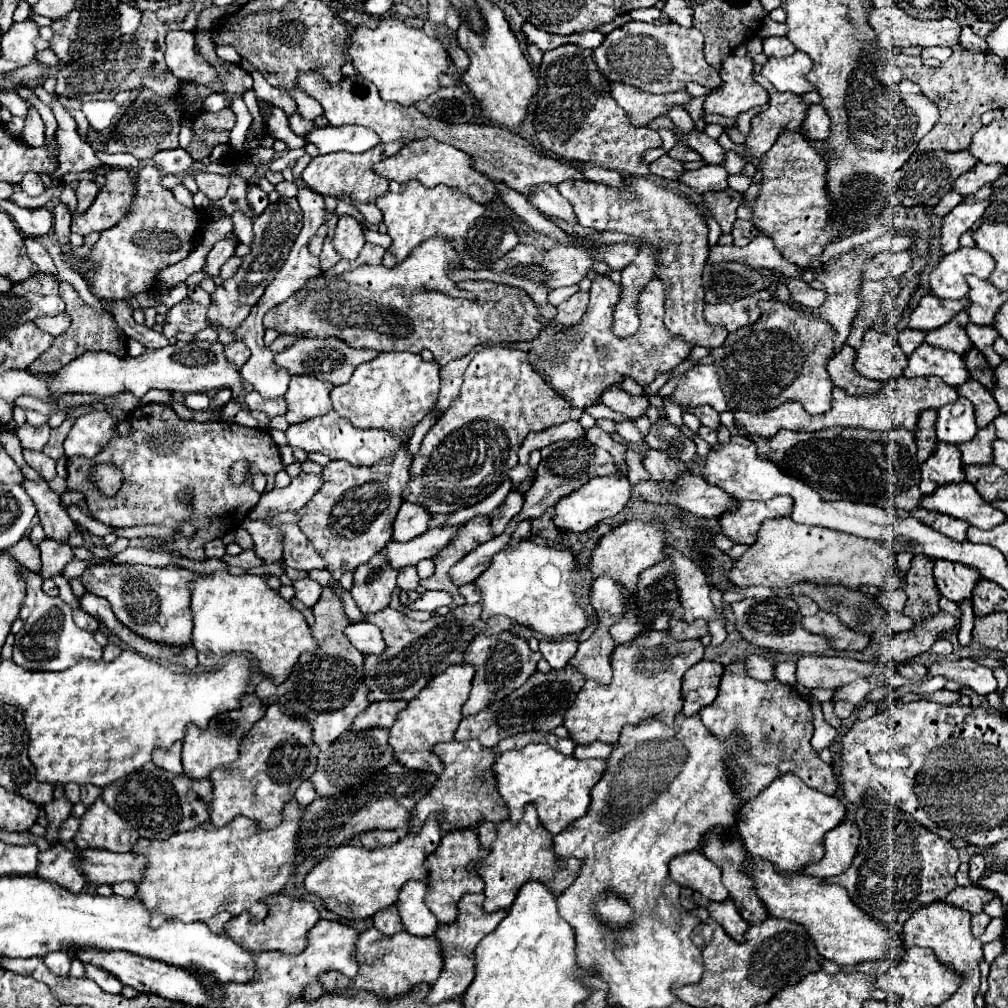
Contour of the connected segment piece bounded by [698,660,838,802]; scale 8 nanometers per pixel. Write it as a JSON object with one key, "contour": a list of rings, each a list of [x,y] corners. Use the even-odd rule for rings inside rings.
{"contour":[[[734,660],[730,662],[726,668],[724,668],[724,676],[722,676],[722,682],[720,682],[720,690],[718,690],[718,696],[716,700],[702,708],[700,712],[700,718],[702,718],[702,724],[714,734],[714,736],[730,736],[730,732],[742,732],[746,738],[746,748],[752,750],[750,754],[742,754],[740,756],[740,764],[738,768],[738,776],[736,776],[736,782],[734,786],[740,790],[740,796],[742,800],[750,800],[754,798],[760,790],[764,790],[774,778],[778,778],[780,774],[786,774],[786,772],[792,772],[796,774],[798,778],[802,778],[810,788],[816,788],[824,794],[834,794],[836,788],[838,788],[838,782],[836,782],[836,776],[834,776],[834,770],[830,764],[822,762],[818,752],[812,750],[810,746],[810,738],[812,738],[812,732],[814,732],[814,724],[812,724],[812,710],[810,710],[810,704],[796,692],[796,688],[788,686],[788,684],[782,684],[778,680],[770,680],[770,682],[758,682],[754,680],[748,670],[746,670],[746,662],[744,660]],[[800,752],[800,758],[804,756],[804,766],[798,766],[794,762],[794,754]]]}

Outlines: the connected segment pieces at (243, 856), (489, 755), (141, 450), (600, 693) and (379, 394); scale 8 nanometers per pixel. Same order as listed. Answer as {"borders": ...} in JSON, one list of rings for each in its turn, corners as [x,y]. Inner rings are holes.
{"borders":[[[[292,798],[284,806],[284,818],[276,828],[262,830],[256,822],[248,818],[234,818],[226,826],[214,826],[212,822],[206,822],[202,826],[196,826],[194,830],[178,832],[170,836],[168,840],[148,840],[140,838],[132,852],[148,856],[146,874],[144,880],[138,884],[138,898],[154,910],[152,926],[160,926],[168,918],[178,918],[182,922],[204,922],[212,918],[218,912],[230,912],[232,916],[240,912],[248,912],[254,922],[264,920],[268,914],[266,896],[278,894],[284,890],[286,882],[296,872],[296,858],[298,858],[298,830],[302,820],[304,808],[298,804],[296,798]]],[[[476,738],[464,740],[464,742],[444,742],[436,744],[434,752],[444,762],[444,772],[438,776],[436,786],[426,794],[420,804],[414,810],[412,816],[412,828],[420,828],[430,814],[440,816],[446,824],[450,824],[450,830],[454,828],[474,828],[474,824],[480,824],[484,820],[502,822],[508,818],[508,806],[498,796],[496,788],[496,774],[492,770],[496,762],[494,748],[484,748]]],[[[166,404],[138,406],[130,418],[130,424],[132,424],[132,430],[126,438],[116,432],[114,438],[110,440],[110,444],[92,460],[68,458],[68,488],[80,490],[85,495],[90,514],[96,520],[106,522],[110,526],[122,526],[122,528],[124,526],[130,526],[130,528],[132,526],[168,526],[168,528],[174,528],[174,538],[166,540],[166,544],[156,550],[176,552],[188,560],[204,562],[206,560],[204,544],[214,538],[220,538],[226,532],[236,530],[244,522],[244,518],[248,518],[248,512],[260,500],[261,494],[252,490],[250,482],[234,484],[230,480],[230,468],[234,462],[242,460],[242,462],[250,464],[250,472],[261,472],[268,478],[272,478],[276,472],[282,470],[280,450],[264,428],[260,432],[260,428],[246,428],[246,426],[232,424],[232,422],[212,422],[212,424],[184,422]],[[94,464],[112,464],[112,466],[120,468],[120,472],[124,474],[124,484],[115,496],[107,497],[90,484]],[[184,492],[190,492],[190,500],[182,500]],[[184,522],[196,526],[196,532],[190,538],[186,538],[180,532],[180,524],[184,524]]],[[[650,630],[628,644],[620,644],[612,654],[614,678],[610,684],[596,684],[586,680],[580,688],[576,702],[564,716],[564,726],[570,738],[578,744],[590,742],[618,742],[626,724],[638,724],[648,716],[660,716],[666,724],[682,710],[682,676],[696,662],[704,660],[704,644],[700,640],[674,640],[668,632]]],[[[382,352],[374,360],[360,364],[352,378],[332,388],[334,410],[348,418],[358,428],[386,428],[404,438],[412,436],[412,428],[434,408],[440,378],[436,362],[424,362],[420,354],[410,352]]]]}

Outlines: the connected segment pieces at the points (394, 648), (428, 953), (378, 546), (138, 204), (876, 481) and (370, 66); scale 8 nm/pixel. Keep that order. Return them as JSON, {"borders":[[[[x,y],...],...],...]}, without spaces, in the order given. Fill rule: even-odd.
{"borders":[[[[480,602],[476,604],[464,604],[454,610],[450,610],[446,616],[434,614],[426,622],[416,622],[408,616],[404,616],[398,610],[384,608],[376,614],[369,614],[364,622],[376,624],[382,630],[386,652],[380,656],[366,656],[364,664],[364,680],[370,688],[370,702],[378,700],[412,700],[416,698],[426,684],[442,674],[452,664],[464,662],[464,652],[474,640],[478,632],[502,632],[510,630],[512,620],[506,620],[506,616],[492,616],[488,620],[480,618]]],[[[376,928],[362,932],[356,942],[356,958],[360,960],[360,970],[350,980],[350,984],[348,984],[348,978],[340,976],[338,972],[328,972],[328,974],[320,976],[320,982],[324,984],[324,988],[328,992],[356,988],[356,990],[372,992],[380,998],[394,998],[394,996],[408,992],[408,988],[412,988],[414,984],[420,984],[420,982],[432,984],[440,976],[442,964],[444,964],[442,946],[436,936],[430,936],[430,938],[412,936],[406,930],[392,934],[392,936],[384,936]]],[[[404,448],[396,452],[394,460],[390,462],[380,462],[374,466],[350,466],[348,462],[338,460],[338,462],[330,462],[322,470],[324,486],[302,510],[298,510],[302,518],[298,526],[306,534],[306,538],[314,544],[316,552],[324,558],[326,570],[336,580],[340,580],[340,576],[348,570],[354,572],[358,564],[368,562],[376,552],[380,552],[390,542],[393,522],[403,503],[400,492],[408,486],[410,480],[410,472],[408,472],[410,464],[412,458]],[[342,516],[360,518],[360,520],[352,520],[356,524],[342,524]],[[364,516],[376,516],[376,518],[370,524],[358,524],[358,522],[366,522],[362,520]]],[[[146,164],[140,174],[138,174],[138,192],[136,192],[136,200],[130,204],[130,210],[126,214],[126,218],[122,220],[122,224],[106,230],[100,240],[92,246],[92,252],[82,258],[82,256],[72,256],[72,254],[64,254],[62,252],[62,260],[74,270],[78,272],[82,278],[88,280],[90,284],[90,292],[98,298],[108,298],[108,300],[122,300],[126,296],[132,296],[136,292],[144,292],[144,290],[150,290],[152,284],[154,284],[154,278],[156,274],[166,268],[166,266],[172,266],[176,262],[180,262],[182,258],[186,258],[194,246],[196,246],[196,236],[202,228],[200,224],[200,218],[198,218],[198,212],[194,210],[188,210],[184,208],[182,204],[176,202],[174,194],[170,190],[166,190],[162,184],[160,184],[160,178],[162,178],[162,170],[154,164]],[[80,262],[90,262],[92,266],[90,268],[80,268]]],[[[826,428],[820,432],[792,432],[780,430],[772,438],[754,436],[758,456],[776,462],[776,466],[798,480],[804,480],[810,488],[822,496],[822,500],[848,500],[862,504],[876,504],[882,508],[900,508],[900,510],[918,510],[922,492],[920,492],[920,466],[916,462],[916,440],[914,434],[904,428],[894,428],[886,432],[870,432],[862,428]]],[[[384,18],[374,30],[358,26],[352,34],[348,52],[358,74],[376,84],[380,98],[384,102],[398,102],[402,106],[412,106],[426,100],[432,92],[438,92],[438,76],[446,74],[450,68],[450,58],[440,40],[428,38],[424,30],[406,26],[400,18]]]]}

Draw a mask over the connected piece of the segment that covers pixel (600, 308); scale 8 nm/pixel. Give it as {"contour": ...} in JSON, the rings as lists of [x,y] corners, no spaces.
{"contour":[[[598,276],[592,282],[590,288],[590,304],[584,312],[580,324],[574,324],[570,328],[554,328],[556,334],[544,336],[544,352],[542,342],[528,342],[528,344],[514,344],[514,348],[528,350],[532,360],[538,362],[538,372],[548,380],[548,384],[562,394],[572,406],[586,408],[598,402],[600,392],[620,382],[622,376],[632,376],[638,384],[650,384],[660,372],[676,368],[680,362],[684,362],[690,352],[692,344],[688,344],[682,336],[670,336],[670,332],[664,328],[664,296],[666,288],[664,282],[654,278],[650,280],[638,300],[638,312],[640,312],[640,330],[634,336],[628,336],[624,340],[618,340],[610,334],[612,324],[612,312],[614,304],[618,302],[620,286],[616,286],[608,276]]]}

